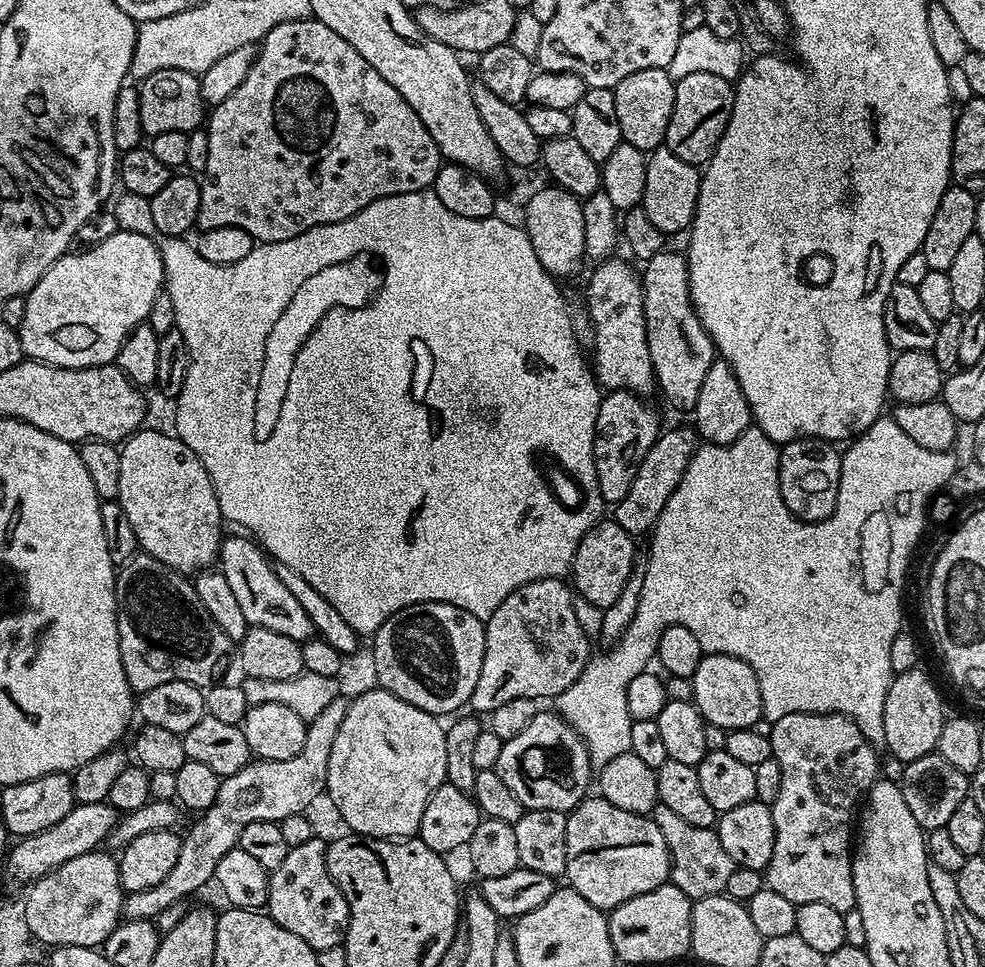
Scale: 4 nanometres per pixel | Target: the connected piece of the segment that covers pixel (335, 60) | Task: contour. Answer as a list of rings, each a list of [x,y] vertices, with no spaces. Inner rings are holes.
[[[315,18],[282,22],[282,26],[274,26],[274,30],[265,34],[258,45],[254,66],[250,74],[246,74],[246,82],[242,82],[242,86],[238,86],[238,90],[234,90],[226,102],[211,109],[206,120],[206,131],[210,154],[206,154],[206,166],[202,173],[196,228],[214,230],[218,226],[238,226],[249,232],[253,241],[265,244],[289,240],[314,226],[342,222],[370,206],[370,202],[387,196],[431,189],[442,163],[438,146],[434,138],[430,138],[430,130],[422,126],[422,118],[414,114],[410,102],[406,102],[406,98],[402,98],[402,94],[398,94],[398,90],[394,90],[394,86],[390,86],[390,82],[386,82],[386,78],[382,78],[382,74],[378,74],[378,70],[374,70],[374,66],[370,66],[370,62],[366,62],[366,58],[362,58],[354,46],[350,46],[350,42],[346,42],[346,38],[334,34],[330,26]]]

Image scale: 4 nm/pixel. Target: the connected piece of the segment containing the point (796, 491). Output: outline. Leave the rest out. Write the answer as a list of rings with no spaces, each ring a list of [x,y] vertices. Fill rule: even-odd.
[[[812,436],[791,440],[780,448],[778,482],[782,500],[798,519],[815,522],[830,518],[830,514],[836,509],[840,493],[841,455],[841,449],[835,443],[816,440]]]

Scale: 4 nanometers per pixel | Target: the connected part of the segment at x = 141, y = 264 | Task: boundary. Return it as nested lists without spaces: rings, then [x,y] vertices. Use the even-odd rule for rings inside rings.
[[[121,230],[106,238],[106,242],[80,251],[84,252],[73,251],[55,260],[23,297],[24,313],[20,316],[18,331],[20,345],[29,360],[41,360],[59,368],[93,368],[113,363],[127,336],[147,321],[154,298],[165,287],[160,245],[152,236]]]

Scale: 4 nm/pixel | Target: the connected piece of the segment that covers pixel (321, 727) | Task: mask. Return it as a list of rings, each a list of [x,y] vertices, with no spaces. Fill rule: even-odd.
[[[337,698],[324,707],[318,718],[307,721],[306,742],[302,742],[302,750],[298,750],[294,758],[253,758],[245,768],[238,770],[238,774],[223,777],[214,806],[203,812],[197,819],[200,821],[188,833],[183,833],[178,862],[174,862],[170,874],[166,874],[166,878],[162,878],[158,886],[150,886],[150,890],[127,893],[124,898],[123,919],[153,921],[162,910],[180,901],[187,901],[187,896],[194,895],[199,888],[204,888],[207,884],[211,885],[218,862],[222,862],[222,854],[239,845],[242,830],[250,822],[278,822],[282,818],[290,818],[290,814],[307,813],[308,807],[319,796],[325,795],[330,750],[334,746],[334,738],[338,738],[338,726],[342,726],[342,718],[346,718],[348,706],[347,699]]]

